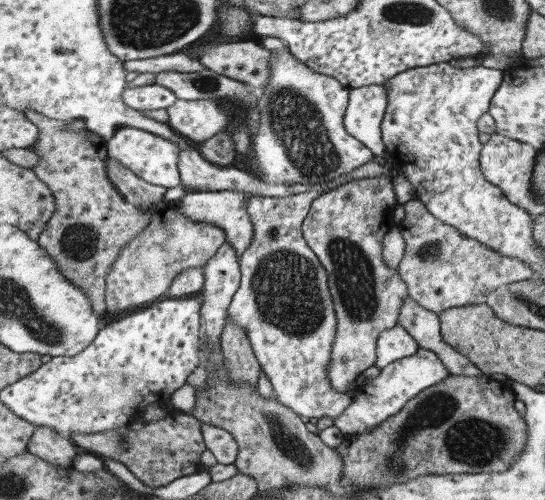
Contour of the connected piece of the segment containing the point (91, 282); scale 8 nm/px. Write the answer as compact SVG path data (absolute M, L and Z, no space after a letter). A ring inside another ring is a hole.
M24 110L23 114L39 129L37 140L30 147L39 155L39 162L30 169L48 186L55 203L54 213L49 217L36 242L55 263L63 277L88 298L92 313L100 317L105 311L105 277L110 271L110 265L116 259L120 248L140 233L140 230L149 222L149 212L124 201L107 178L106 141L102 137L86 129L69 131L67 129L69 120L48 119L34 110Z

